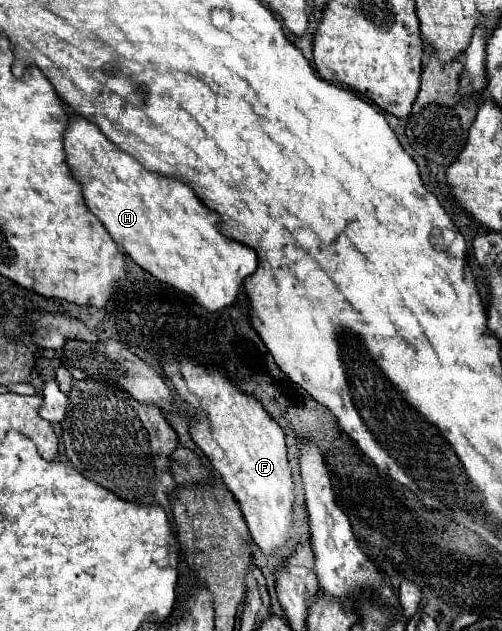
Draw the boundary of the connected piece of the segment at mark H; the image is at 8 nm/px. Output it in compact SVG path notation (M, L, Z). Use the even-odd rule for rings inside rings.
M77 115L71 117L69 127L65 131L65 153L67 153L67 161L73 175L83 185L83 197L89 211L103 223L103 227L113 237L113 241L139 267L149 271L161 283L167 283L173 289L181 289L185 295L197 301L197 305L213 313L223 311L235 303L243 281L257 269L257 255L247 245L237 243L219 233L215 225L219 217L195 197L191 187L179 183L177 179L149 173L145 167L141 167L137 159L121 151L115 143L111 143L99 131L97 125Z

